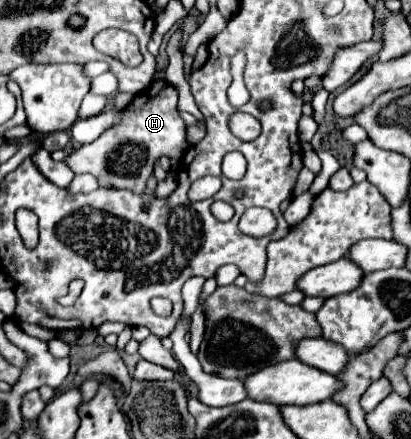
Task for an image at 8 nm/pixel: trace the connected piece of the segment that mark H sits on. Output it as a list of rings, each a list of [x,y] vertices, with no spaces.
[[[153,80],[139,94],[139,98],[141,99],[135,99],[135,112],[129,112],[129,106],[127,106],[119,124],[107,128],[95,142],[83,144],[65,160],[75,174],[89,172],[99,180],[99,186],[143,192],[147,178],[153,174],[153,164],[157,162],[157,158],[161,158],[161,156],[183,156],[183,152],[187,150],[189,144],[185,140],[185,122],[177,114],[177,90],[163,80]]]

